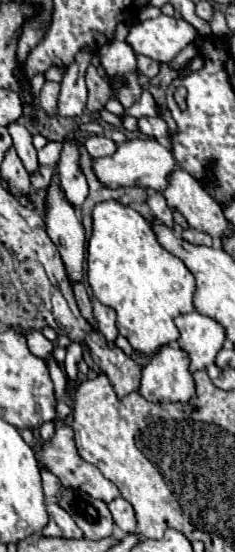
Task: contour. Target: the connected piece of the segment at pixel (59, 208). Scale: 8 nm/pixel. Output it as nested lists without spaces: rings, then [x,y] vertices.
[[[54,176],[52,186],[48,190],[48,212],[44,216],[46,230],[52,242],[56,244],[66,274],[72,284],[84,280],[84,228],[74,214],[74,208],[64,200],[64,194],[58,184],[58,176]]]

